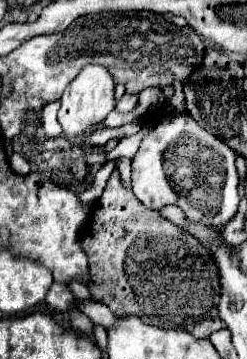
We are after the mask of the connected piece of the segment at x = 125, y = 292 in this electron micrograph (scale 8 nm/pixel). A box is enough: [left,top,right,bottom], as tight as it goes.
[82,171,224,339]

